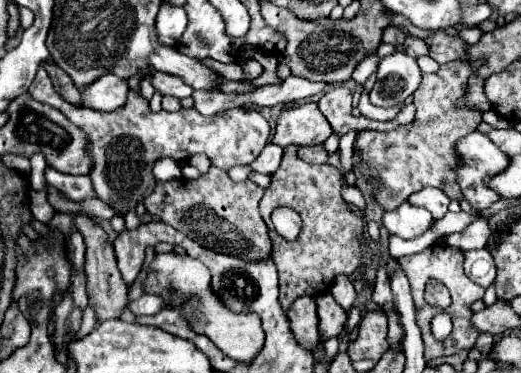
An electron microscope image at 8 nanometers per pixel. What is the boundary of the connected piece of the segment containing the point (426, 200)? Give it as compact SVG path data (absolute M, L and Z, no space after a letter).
M424 188L424 190L416 192L416 194L412 194L408 200L410 200L410 204L422 206L428 212L432 212L436 220L444 218L444 214L448 212L448 204L450 204L450 198L438 188Z

